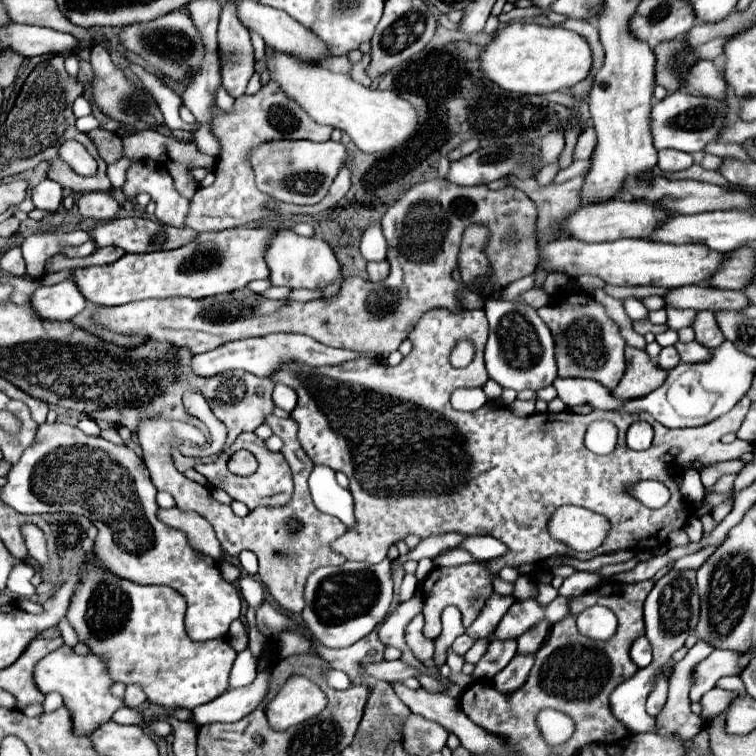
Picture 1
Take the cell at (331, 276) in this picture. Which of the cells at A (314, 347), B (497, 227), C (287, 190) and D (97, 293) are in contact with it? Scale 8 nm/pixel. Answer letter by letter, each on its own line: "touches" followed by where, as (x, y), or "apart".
A: apart
B: touches (336, 295)
C: apart
D: touches (265, 249)

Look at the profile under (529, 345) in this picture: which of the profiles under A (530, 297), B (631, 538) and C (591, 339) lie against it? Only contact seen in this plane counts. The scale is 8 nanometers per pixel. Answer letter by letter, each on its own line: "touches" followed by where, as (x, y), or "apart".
A: touches (529, 304)
B: touches (488, 326)
C: touches (552, 338)

